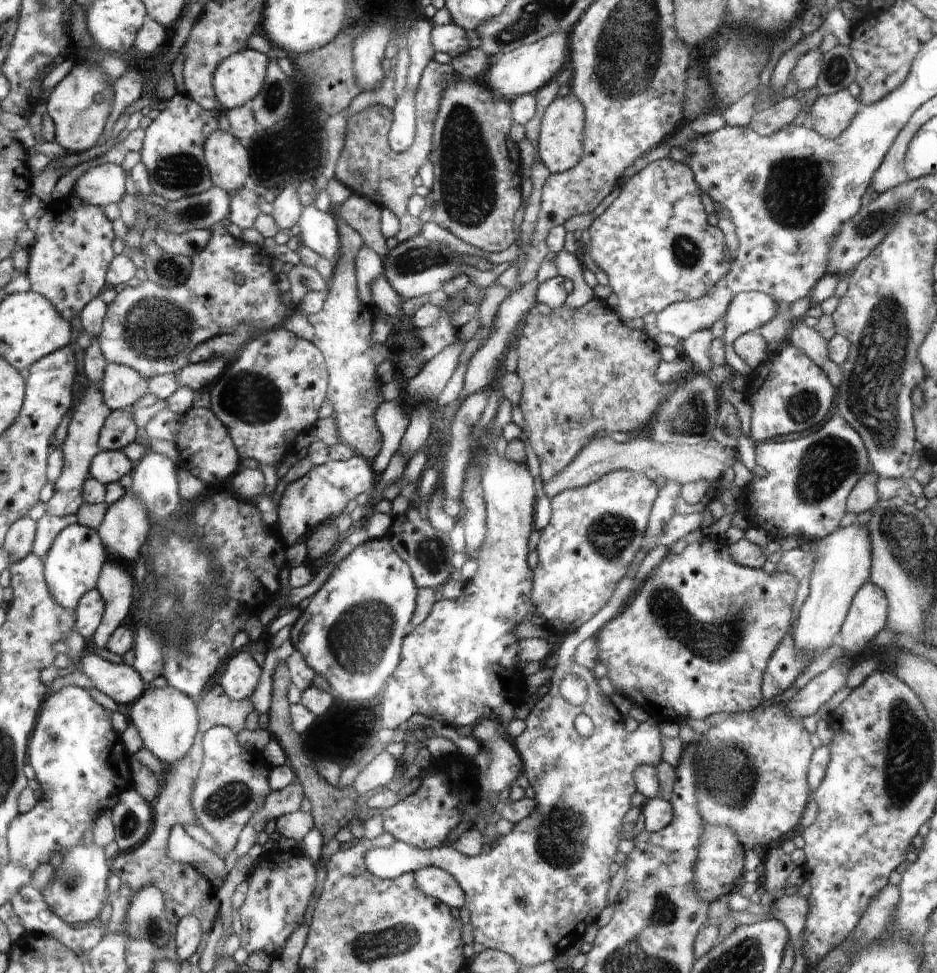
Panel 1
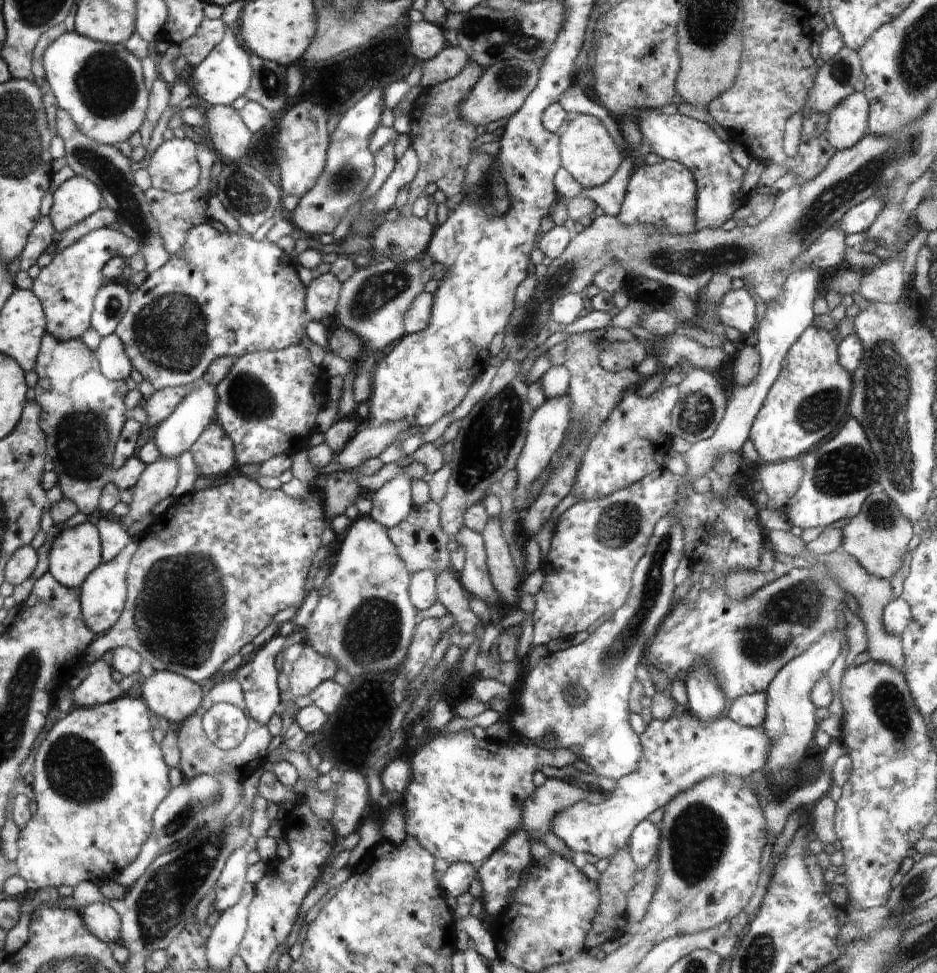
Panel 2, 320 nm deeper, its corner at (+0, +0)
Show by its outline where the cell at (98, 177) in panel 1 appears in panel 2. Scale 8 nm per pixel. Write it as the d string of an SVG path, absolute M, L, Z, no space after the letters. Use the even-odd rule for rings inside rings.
M75 174L54 191L54 204L49 214L54 229L63 232L82 222L103 207L103 200L104 194L96 184Z

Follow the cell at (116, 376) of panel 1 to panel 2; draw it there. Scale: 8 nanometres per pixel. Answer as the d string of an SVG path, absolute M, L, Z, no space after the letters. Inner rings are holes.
M115 333L102 338L96 356L101 372L109 380L126 380L135 370L124 351L122 340Z

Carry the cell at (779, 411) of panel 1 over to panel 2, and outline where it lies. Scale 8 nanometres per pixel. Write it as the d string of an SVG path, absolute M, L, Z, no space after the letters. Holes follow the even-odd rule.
M810 324L798 341L788 350L786 363L749 431L749 440L760 455L761 462L798 459L832 436L838 426L850 418L848 404L852 378L838 362L838 344L833 332Z

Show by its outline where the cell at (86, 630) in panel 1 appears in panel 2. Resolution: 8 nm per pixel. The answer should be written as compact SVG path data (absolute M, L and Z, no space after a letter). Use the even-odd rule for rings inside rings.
M129 541L122 554L112 562L103 563L94 571L81 587L81 614L85 624L93 630L97 636L105 635L110 628L121 619L126 605L126 584L128 583L130 560L136 551L136 543Z

